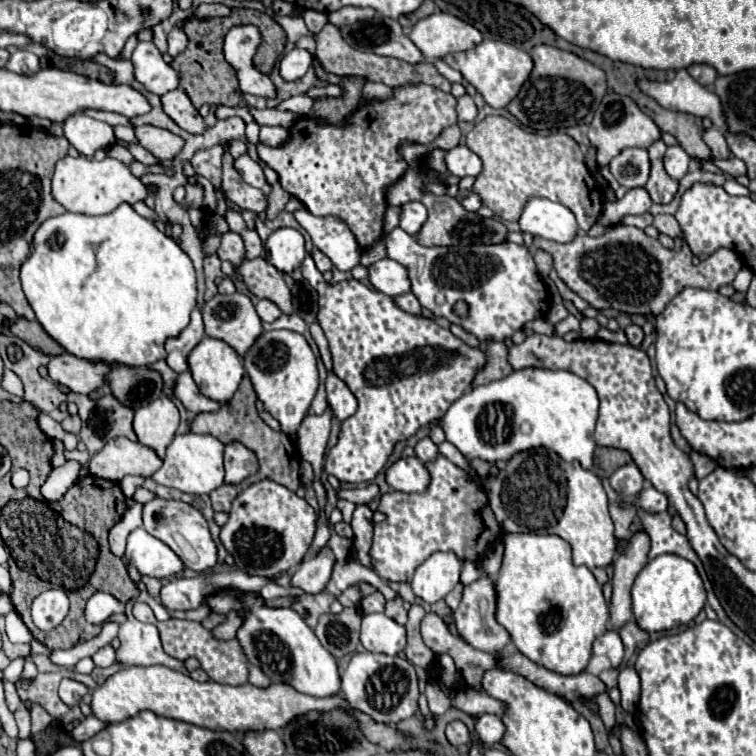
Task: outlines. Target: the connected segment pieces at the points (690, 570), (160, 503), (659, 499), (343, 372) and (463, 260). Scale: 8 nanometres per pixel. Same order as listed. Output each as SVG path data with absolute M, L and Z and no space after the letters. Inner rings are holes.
M660 555L648 561L646 567L638 573L632 587L636 623L648 633L688 625L702 611L704 603L706 603L704 583L696 567L688 559L680 559L680 555Z
M154 497L144 505L142 519L144 519L144 529L162 543L166 543L182 559L186 569L192 569L196 573L206 573L214 569L214 565L218 563L218 547L210 535L204 515L196 507L184 501L174 501L174 499L168 501L162 497Z
M648 487L648 489L642 489L642 493L636 497L636 503L646 509L646 511L652 511L652 513L660 513L660 511L666 511L670 501L668 501L668 495L664 495L662 491L656 491L654 487Z
M310 255L302 263L302 275L318 293L318 323L330 343L334 373L348 385L358 401L358 411L340 423L338 443L328 451L324 471L334 475L340 483L372 481L386 467L398 441L406 441L422 427L442 419L446 409L472 387L476 373L486 367L486 351L466 345L462 339L454 337L450 329L440 327L432 319L406 313L396 307L392 297L370 289L356 279L334 285L324 281Z
M394 229L386 237L388 257L402 263L408 269L412 281L412 293L418 297L420 305L430 309L432 313L448 319L450 323L462 325L470 333L474 333L480 341L504 341L512 337L514 331L522 329L526 323L540 319L548 313L548 293L536 271L534 255L526 245L516 245L510 241L496 245L458 245L458 247L422 247L414 241L412 235L402 229ZM464 301L468 305L468 315L460 317L454 313L454 305Z

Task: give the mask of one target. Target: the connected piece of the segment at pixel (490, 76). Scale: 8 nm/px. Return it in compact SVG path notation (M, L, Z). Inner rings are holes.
M484 39L480 45L476 45L472 51L462 51L462 53L452 53L452 55L444 55L442 57L452 69L460 71L462 77L472 83L476 87L478 93L482 93L484 101L494 107L494 109L502 109L508 107L508 103L518 95L520 87L524 85L524 81L528 79L530 71L532 71L532 59L526 51L512 47L510 43L504 41L490 41Z

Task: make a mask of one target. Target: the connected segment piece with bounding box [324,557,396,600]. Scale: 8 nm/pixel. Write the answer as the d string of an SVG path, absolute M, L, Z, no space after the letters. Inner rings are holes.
M348 557L344 563L336 563L334 565L332 577L330 577L324 593L330 593L330 595L338 597L344 589L348 589L350 585L356 585L360 581L366 581L366 583L374 585L378 591L382 592L386 600L396 597L396 592L391 589L385 580L380 579L376 573L372 573L372 569L362 567L352 557Z

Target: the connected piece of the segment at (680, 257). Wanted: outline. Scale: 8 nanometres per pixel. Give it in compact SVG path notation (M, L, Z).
M614 225L602 237L582 235L572 243L562 245L548 239L534 237L536 249L542 249L552 255L554 269L558 277L584 301L588 301L596 309L618 309L626 315L646 315L656 317L664 311L666 303L674 299L684 287L698 289L720 289L722 285L730 285L736 273L742 269L740 257L732 249L720 249L702 261L698 267L690 261L690 247L684 243L680 251L670 251L660 245L658 239L648 237L638 227Z

